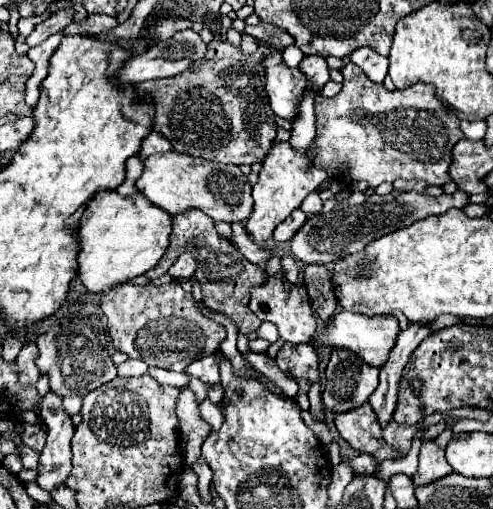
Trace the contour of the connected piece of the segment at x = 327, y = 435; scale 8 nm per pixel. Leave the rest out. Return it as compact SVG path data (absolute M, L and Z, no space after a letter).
M301 410L300 413L306 425L315 433L315 436L322 444L326 445L333 441L330 429L326 424L315 421L315 418L309 410Z

